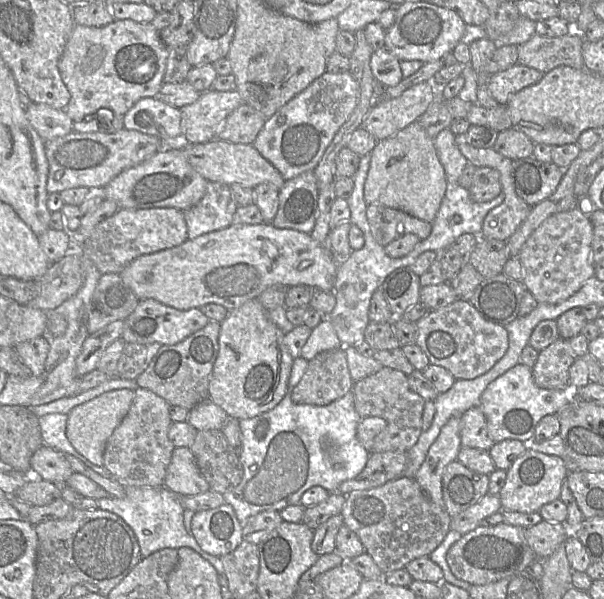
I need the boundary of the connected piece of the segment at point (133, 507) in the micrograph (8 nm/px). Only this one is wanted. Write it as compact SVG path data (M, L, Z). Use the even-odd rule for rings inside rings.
M124 485L125 496L115 498L106 496L97 500L98 508L119 516L134 532L142 558L165 548L179 549L188 547L207 560L217 571L224 573L221 559L203 551L194 537L188 533L183 524L183 509L180 497L166 487L138 487Z

